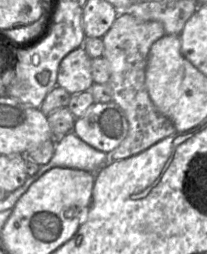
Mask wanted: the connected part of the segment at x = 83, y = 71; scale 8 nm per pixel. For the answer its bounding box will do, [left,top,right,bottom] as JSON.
[57,47,94,94]

